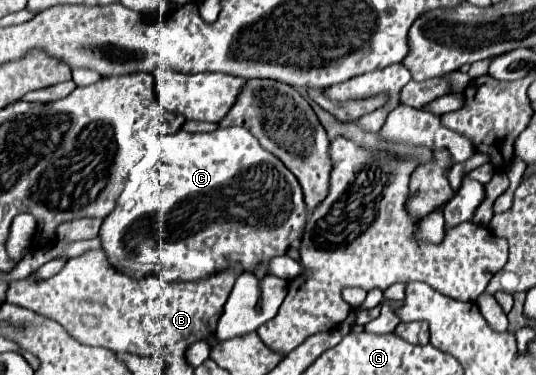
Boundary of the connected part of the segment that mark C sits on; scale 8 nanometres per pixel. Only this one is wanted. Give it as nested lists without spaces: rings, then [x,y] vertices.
[[[232,126],[232,128],[218,128],[214,132],[196,132],[196,134],[186,132],[186,130],[178,130],[176,134],[164,136],[164,156],[162,156],[162,160],[150,170],[150,178],[142,180],[138,192],[130,200],[126,200],[124,204],[118,202],[114,212],[106,216],[106,220],[104,220],[102,228],[100,228],[100,236],[102,236],[102,248],[106,250],[110,262],[116,268],[120,268],[122,272],[132,274],[136,278],[156,274],[166,282],[176,282],[176,280],[188,282],[188,280],[200,280],[200,278],[204,278],[208,274],[220,272],[230,262],[240,262],[244,272],[252,272],[256,264],[264,264],[272,256],[284,254],[290,246],[298,248],[306,218],[308,218],[308,210],[306,210],[306,204],[304,204],[304,194],[302,194],[300,184],[298,184],[298,178],[274,154],[264,150],[246,128]]]

